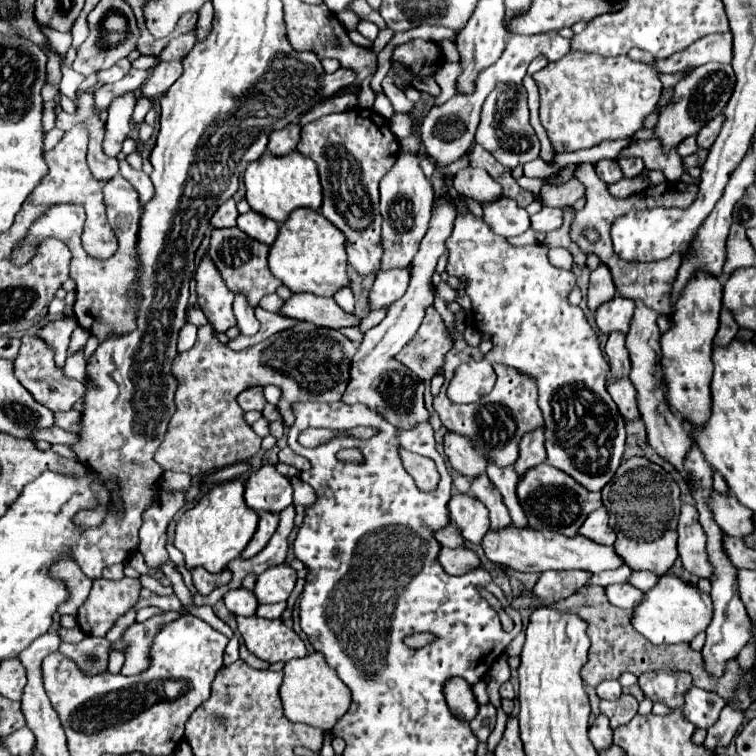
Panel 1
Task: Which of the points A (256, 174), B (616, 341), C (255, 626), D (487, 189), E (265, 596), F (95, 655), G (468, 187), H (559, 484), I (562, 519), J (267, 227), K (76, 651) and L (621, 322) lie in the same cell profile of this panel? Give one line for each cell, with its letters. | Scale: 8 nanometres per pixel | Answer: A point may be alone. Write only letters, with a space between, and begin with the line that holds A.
A
B
C
D G
E
F K
H I
J
L

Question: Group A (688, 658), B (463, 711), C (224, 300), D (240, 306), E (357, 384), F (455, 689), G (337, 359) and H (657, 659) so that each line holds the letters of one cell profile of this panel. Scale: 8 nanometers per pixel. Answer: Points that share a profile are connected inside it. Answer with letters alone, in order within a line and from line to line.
A H
B F
C
D
E
G

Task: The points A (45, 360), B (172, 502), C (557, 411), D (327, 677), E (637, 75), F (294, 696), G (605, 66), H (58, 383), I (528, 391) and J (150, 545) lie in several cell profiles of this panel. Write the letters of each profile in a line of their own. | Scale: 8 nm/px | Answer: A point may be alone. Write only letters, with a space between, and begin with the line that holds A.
A H
B J
C
D F
E G
I

